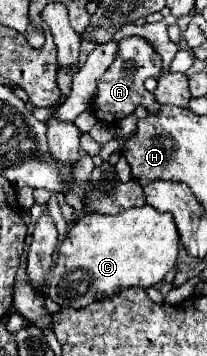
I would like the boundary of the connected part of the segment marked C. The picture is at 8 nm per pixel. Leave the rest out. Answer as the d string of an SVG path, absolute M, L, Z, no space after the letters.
M134 206L116 216L84 214L68 230L60 246L48 298L60 306L84 308L94 300L108 298L124 288L150 288L164 280L176 268L180 234L172 214L158 212L152 206Z

